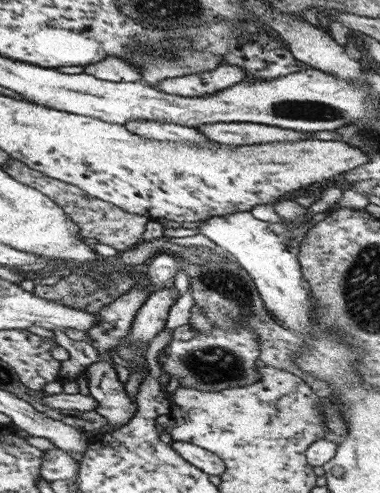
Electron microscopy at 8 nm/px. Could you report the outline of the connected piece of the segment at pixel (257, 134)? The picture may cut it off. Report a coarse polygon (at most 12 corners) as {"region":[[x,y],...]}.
{"region":[[207,123],[197,130],[217,145],[312,138],[309,132],[255,123]]}

